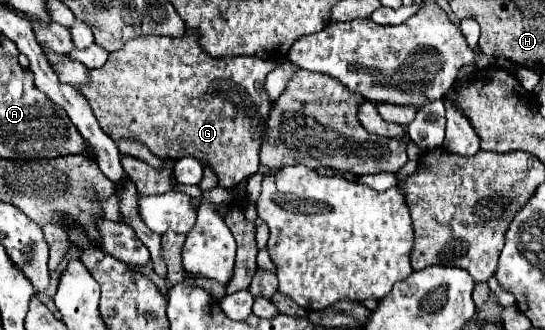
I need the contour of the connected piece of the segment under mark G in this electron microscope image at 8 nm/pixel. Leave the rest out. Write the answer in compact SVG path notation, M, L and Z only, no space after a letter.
M190 31L180 39L158 35L136 37L122 49L110 53L102 67L92 69L90 77L94 77L94 85L82 95L88 99L102 131L112 137L112 141L138 141L160 159L178 161L182 157L194 157L202 167L210 167L216 173L218 187L234 189L258 171L262 133L272 109L264 79L274 67L276 61L260 57L212 59L198 47L198 37Z

